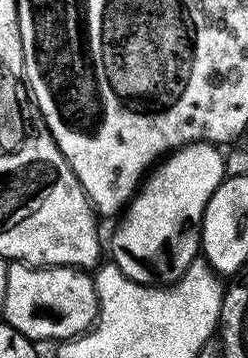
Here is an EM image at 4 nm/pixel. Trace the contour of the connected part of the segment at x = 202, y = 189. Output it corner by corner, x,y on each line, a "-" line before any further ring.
193,142
181,146
165,155
138,187
124,213
117,219
118,227
115,228
110,242
108,238
108,254
110,250
111,256
114,257
111,258
113,265
118,266
124,276
128,276
133,282
139,282
141,286
173,284
184,276
186,269
199,257
204,208
208,208
212,192
216,192
216,188
228,174
226,162
218,150
221,149
213,142

